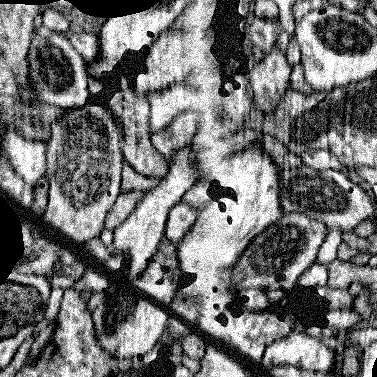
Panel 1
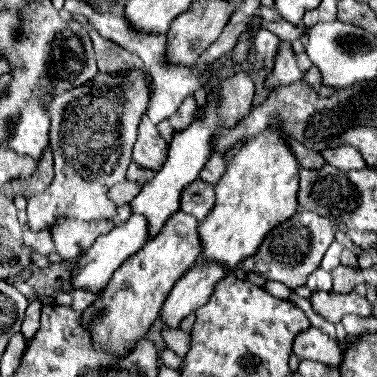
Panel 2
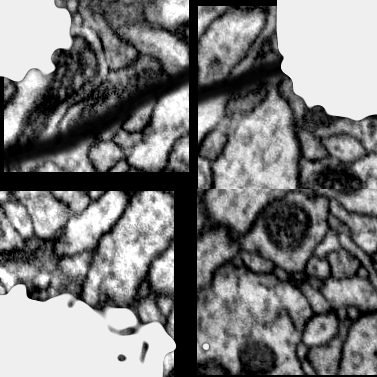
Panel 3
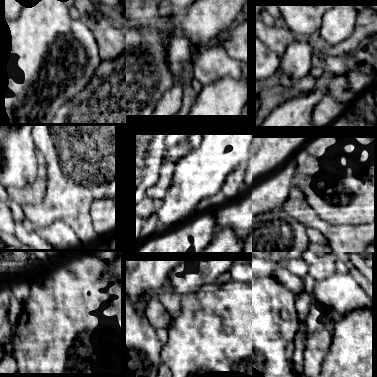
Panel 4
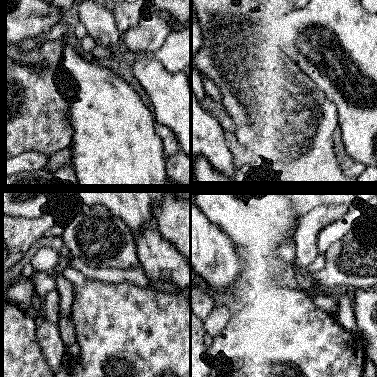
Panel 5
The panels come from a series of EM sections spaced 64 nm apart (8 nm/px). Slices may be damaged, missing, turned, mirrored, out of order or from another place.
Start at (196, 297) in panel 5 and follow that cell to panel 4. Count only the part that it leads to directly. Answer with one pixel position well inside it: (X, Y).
(171, 300)

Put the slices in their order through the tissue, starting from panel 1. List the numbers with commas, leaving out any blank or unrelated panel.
1, 2, 3, 4, 5

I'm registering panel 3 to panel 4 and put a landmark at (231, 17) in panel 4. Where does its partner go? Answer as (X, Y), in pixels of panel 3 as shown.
(248, 46)

